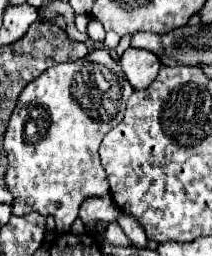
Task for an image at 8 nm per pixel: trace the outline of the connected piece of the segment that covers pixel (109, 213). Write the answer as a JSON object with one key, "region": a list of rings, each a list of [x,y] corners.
{"region":[[[94,196],[90,200],[84,200],[80,208],[80,218],[84,220],[86,226],[94,226],[96,220],[114,222],[118,214],[120,210],[114,204],[114,200],[110,200],[110,196]]]}

